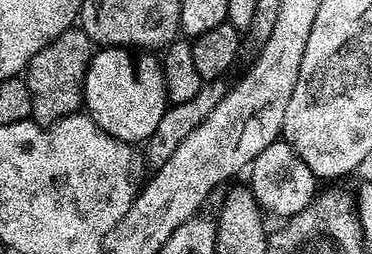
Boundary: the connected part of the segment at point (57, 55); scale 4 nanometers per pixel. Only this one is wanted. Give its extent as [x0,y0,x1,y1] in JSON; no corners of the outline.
[23,26,95,125]

